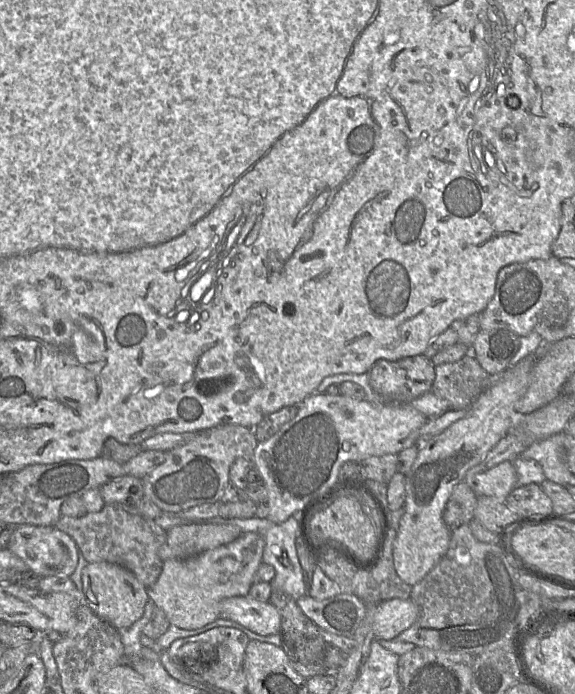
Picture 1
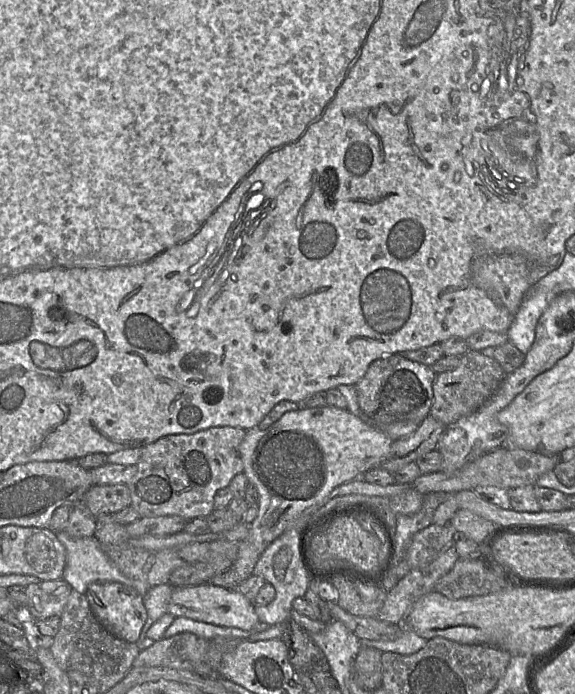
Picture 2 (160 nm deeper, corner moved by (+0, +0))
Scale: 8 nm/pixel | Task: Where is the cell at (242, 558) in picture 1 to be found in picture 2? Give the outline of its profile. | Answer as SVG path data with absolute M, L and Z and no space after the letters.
M328 405L317 408L298 408L297 410L284 413L278 421L265 430L259 430L257 426L256 428L247 430L246 435L239 446L239 453L244 465L243 473L246 475L248 482L253 484L259 493L258 515L249 525L250 532L248 537L244 541L241 541L236 560L226 571L212 577L210 583L227 589L237 589L239 584L253 575L255 564L262 553L276 538L286 531L290 522L297 519L305 509L323 500L335 488L351 482L356 478L361 477L366 471L375 468L377 464L379 464L379 462L388 455L392 443L393 440L390 439L386 434L369 423L363 421L359 417L353 415L347 409L340 409Z

